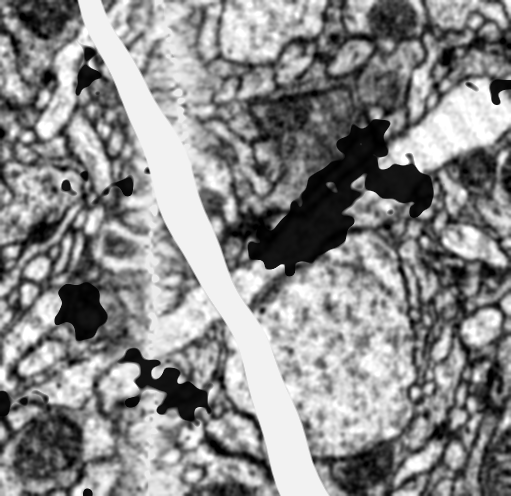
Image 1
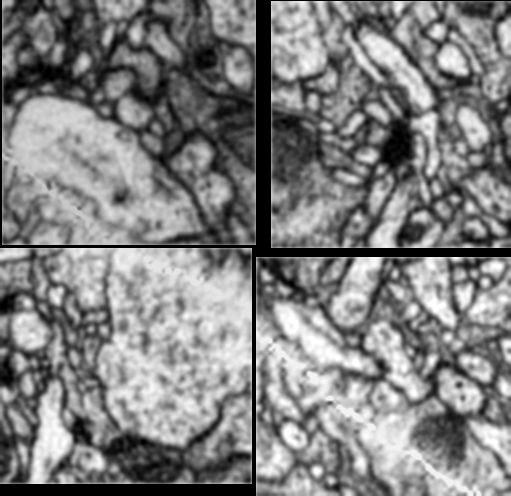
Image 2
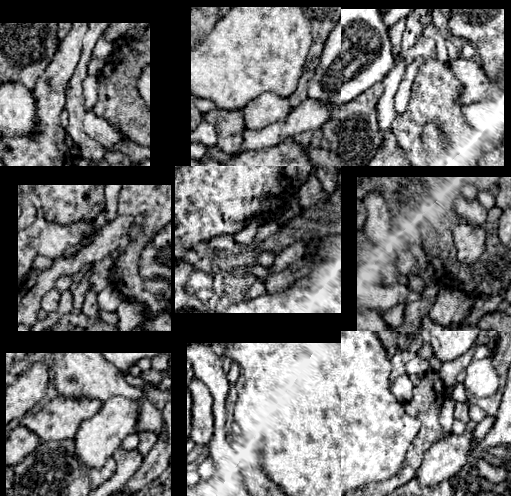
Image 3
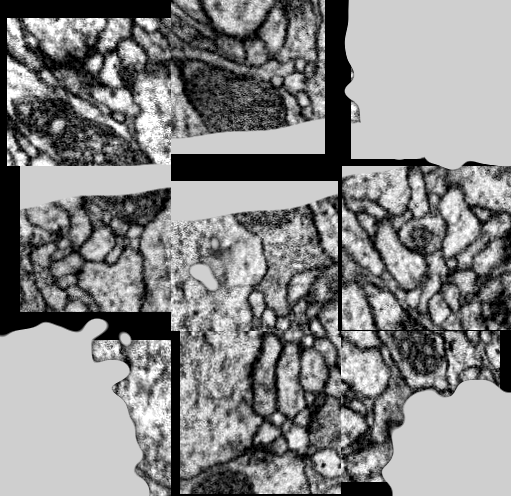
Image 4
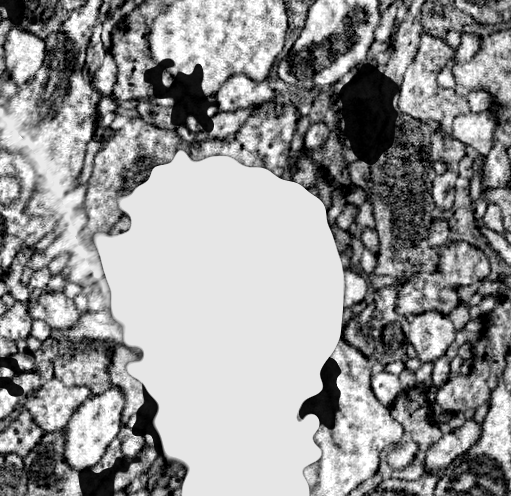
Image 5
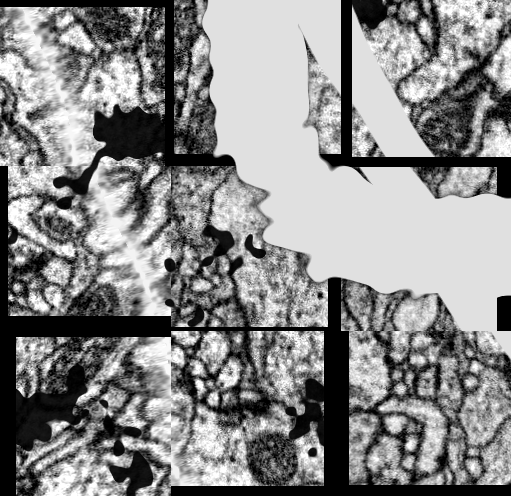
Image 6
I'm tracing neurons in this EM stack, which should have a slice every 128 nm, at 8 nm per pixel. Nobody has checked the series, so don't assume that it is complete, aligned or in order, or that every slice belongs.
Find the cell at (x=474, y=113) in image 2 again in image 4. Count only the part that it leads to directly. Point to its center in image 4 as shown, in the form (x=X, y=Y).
(x=462, y=226)

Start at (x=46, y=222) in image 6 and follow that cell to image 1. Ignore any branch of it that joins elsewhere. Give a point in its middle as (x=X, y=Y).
(x=116, y=248)

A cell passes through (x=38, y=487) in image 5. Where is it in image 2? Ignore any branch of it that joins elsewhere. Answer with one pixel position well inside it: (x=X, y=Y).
(x=439, y=449)

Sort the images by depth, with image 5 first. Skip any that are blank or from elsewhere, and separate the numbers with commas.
5, 3, 1, 2, 4, 6

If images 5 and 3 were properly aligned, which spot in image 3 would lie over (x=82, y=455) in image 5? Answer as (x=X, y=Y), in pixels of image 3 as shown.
(x=74, y=477)

